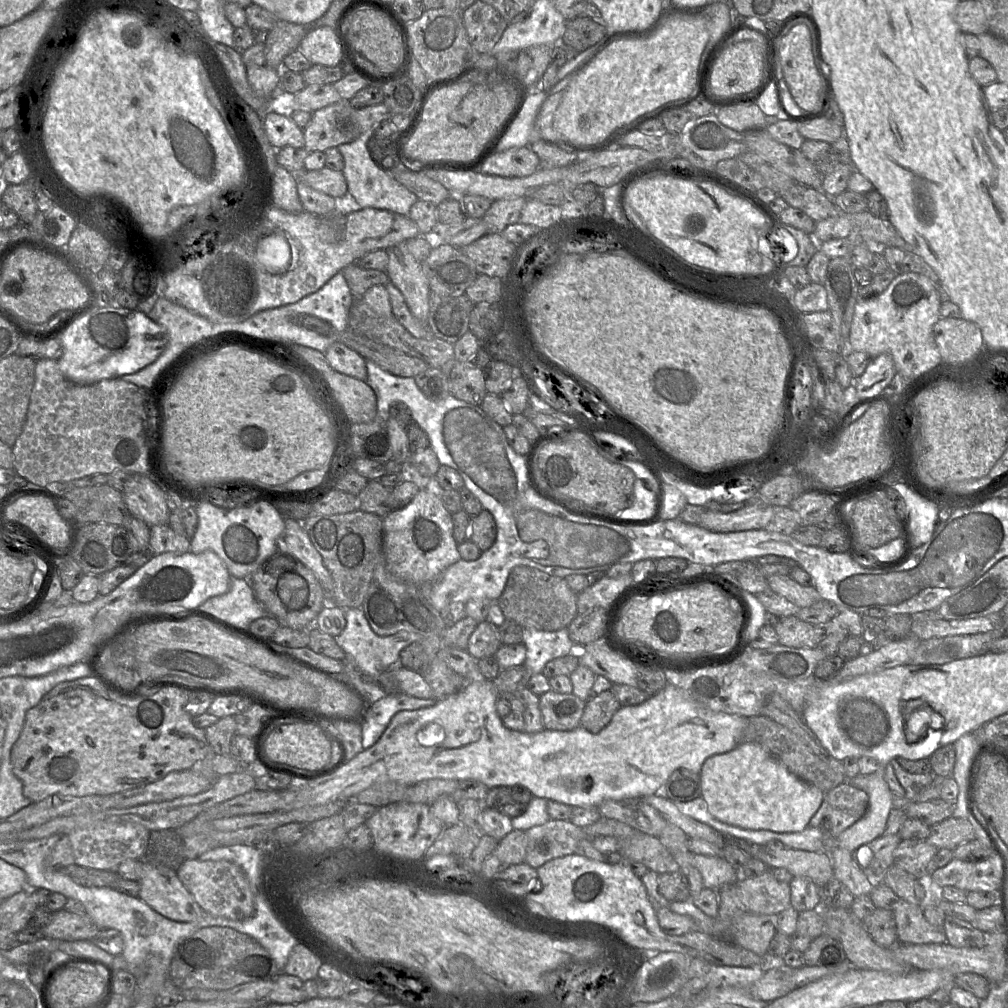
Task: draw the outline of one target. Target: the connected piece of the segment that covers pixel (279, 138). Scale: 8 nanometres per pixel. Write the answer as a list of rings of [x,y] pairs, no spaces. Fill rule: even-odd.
[[[269,112],[263,123],[269,142],[277,150],[285,146],[305,147],[303,129],[298,127],[289,115]]]

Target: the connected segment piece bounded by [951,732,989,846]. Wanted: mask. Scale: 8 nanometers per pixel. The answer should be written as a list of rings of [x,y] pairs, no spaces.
[[[970,732],[959,737],[953,745],[956,759],[951,776],[955,779],[959,787],[953,816],[967,818],[974,828],[975,839],[979,840],[984,846],[989,846],[987,833],[977,820],[969,814],[971,783],[975,763],[979,754],[977,752],[979,743],[974,737],[974,733]]]

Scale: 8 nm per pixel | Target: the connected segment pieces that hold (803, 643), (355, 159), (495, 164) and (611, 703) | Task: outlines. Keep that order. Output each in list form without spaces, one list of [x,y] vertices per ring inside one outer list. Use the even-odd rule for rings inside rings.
[[[796,616],[780,617],[775,631],[779,644],[795,648],[816,648],[826,636],[825,626],[804,622]]]
[[[365,138],[341,144],[338,150],[344,158],[343,175],[348,188],[348,201],[344,208],[373,208],[388,210],[393,213],[408,216],[411,206],[418,200],[417,196],[394,178],[393,171],[379,167],[371,158]]]
[[[529,146],[510,148],[491,156],[481,167],[485,175],[525,177],[539,169],[539,157]]]
[[[606,690],[586,701],[580,726],[591,733],[598,733],[612,720],[620,703],[611,690]]]

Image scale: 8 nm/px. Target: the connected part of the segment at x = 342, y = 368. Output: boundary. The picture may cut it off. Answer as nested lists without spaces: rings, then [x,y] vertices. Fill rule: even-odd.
[[[343,343],[331,344],[324,355],[333,370],[362,381],[366,380],[366,359]]]

